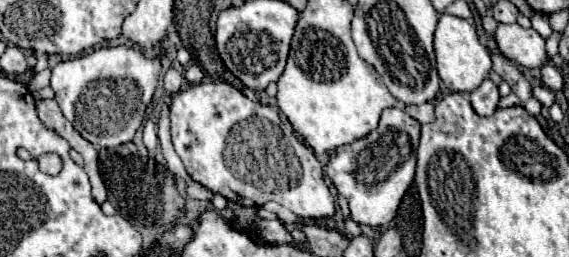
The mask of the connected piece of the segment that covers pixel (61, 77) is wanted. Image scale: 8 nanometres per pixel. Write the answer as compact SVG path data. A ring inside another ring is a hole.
M102 47L88 55L60 61L52 69L52 89L56 91L56 101L64 113L64 117L76 127L76 131L88 139L90 143L98 147L118 147L122 143L128 143L134 139L134 133L144 121L146 107L150 105L156 87L158 77L162 71L162 57L160 55L148 55L140 47Z

